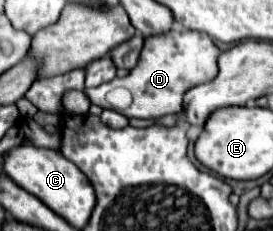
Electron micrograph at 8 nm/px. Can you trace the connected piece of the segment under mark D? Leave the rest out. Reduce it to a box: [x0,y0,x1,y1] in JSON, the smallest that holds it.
[123,29,219,119]

